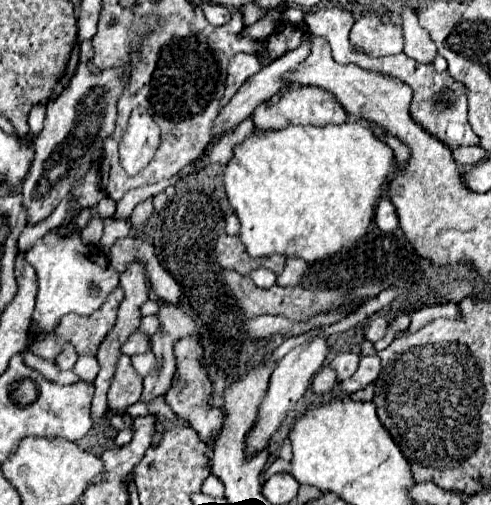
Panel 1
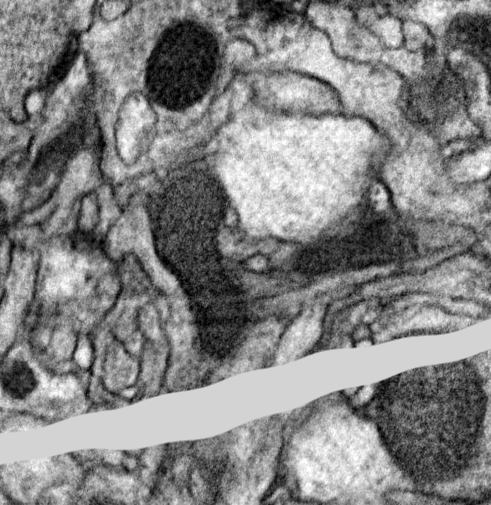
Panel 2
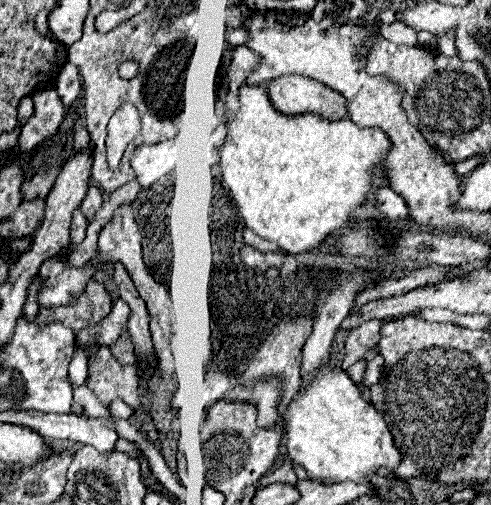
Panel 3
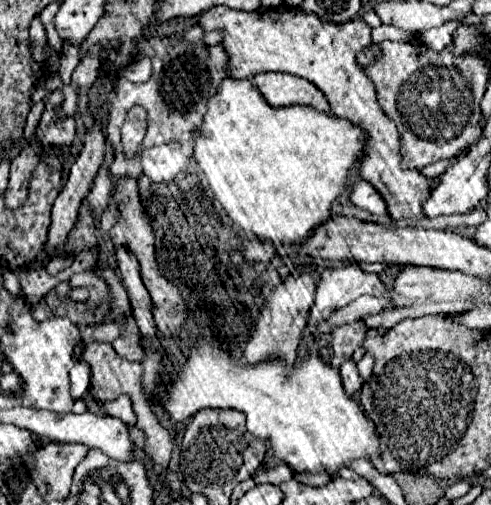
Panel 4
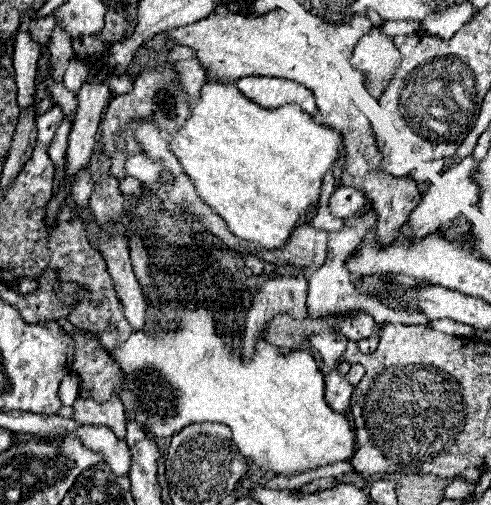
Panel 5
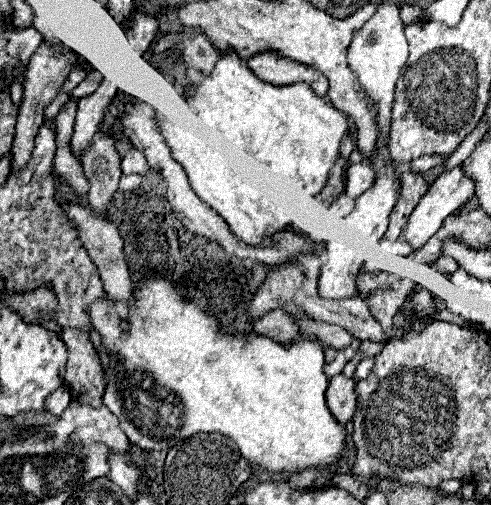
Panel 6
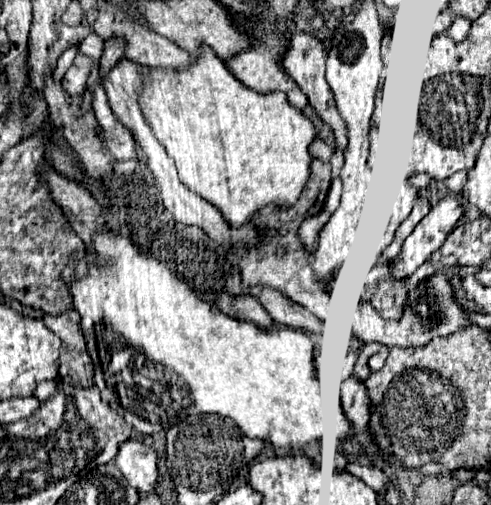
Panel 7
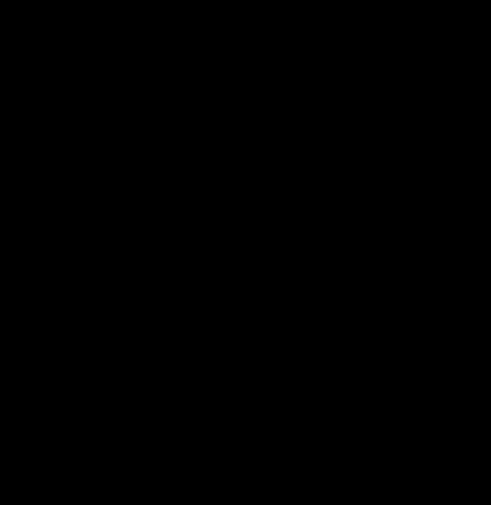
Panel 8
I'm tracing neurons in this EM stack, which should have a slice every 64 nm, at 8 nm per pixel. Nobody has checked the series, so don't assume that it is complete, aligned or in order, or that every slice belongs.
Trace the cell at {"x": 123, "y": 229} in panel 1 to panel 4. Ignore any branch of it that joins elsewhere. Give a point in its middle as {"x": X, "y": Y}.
{"x": 104, "y": 188}

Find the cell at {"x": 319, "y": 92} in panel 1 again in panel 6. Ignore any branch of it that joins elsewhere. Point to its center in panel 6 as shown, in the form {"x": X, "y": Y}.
{"x": 278, "y": 71}

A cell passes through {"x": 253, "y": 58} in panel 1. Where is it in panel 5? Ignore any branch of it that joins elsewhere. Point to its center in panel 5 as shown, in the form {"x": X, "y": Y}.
{"x": 192, "y": 73}

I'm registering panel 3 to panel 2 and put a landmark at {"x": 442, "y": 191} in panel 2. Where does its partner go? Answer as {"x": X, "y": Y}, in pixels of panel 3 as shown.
{"x": 465, "y": 207}

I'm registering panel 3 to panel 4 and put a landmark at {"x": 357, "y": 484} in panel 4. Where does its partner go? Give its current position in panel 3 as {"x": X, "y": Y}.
{"x": 367, "y": 484}

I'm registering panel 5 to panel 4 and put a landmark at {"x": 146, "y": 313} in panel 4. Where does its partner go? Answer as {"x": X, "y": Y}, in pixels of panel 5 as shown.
{"x": 143, "y": 315}

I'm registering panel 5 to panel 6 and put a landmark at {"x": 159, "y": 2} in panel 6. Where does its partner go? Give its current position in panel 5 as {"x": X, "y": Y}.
{"x": 135, "y": 27}

